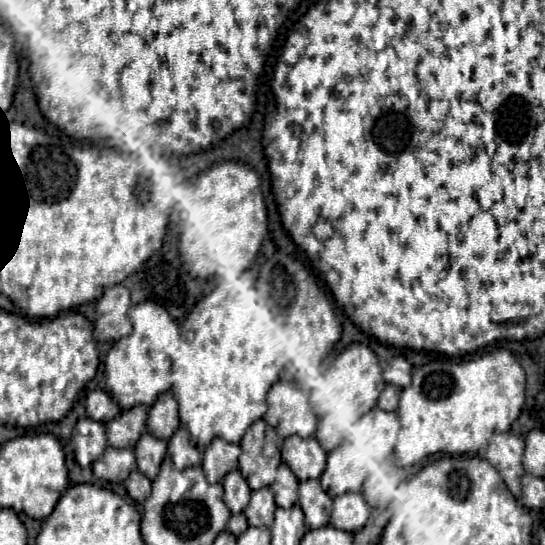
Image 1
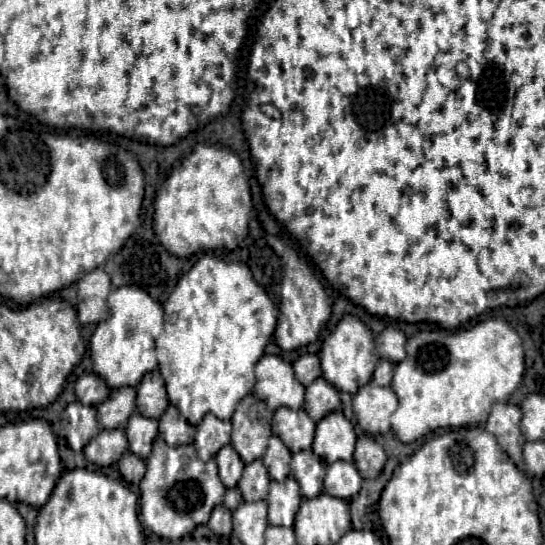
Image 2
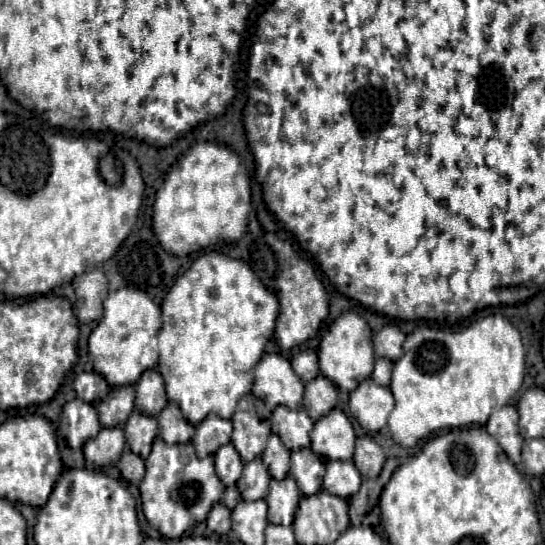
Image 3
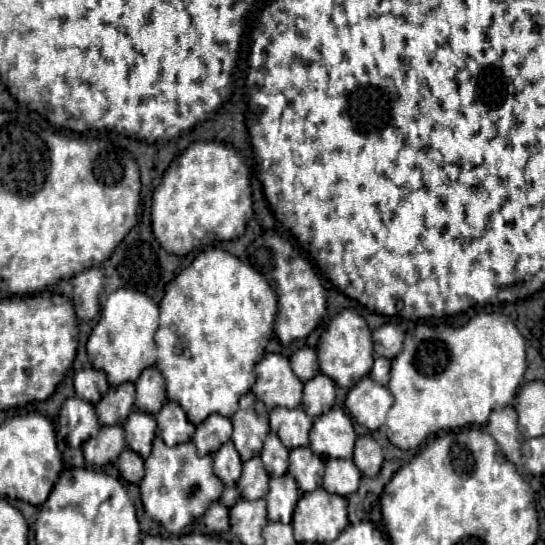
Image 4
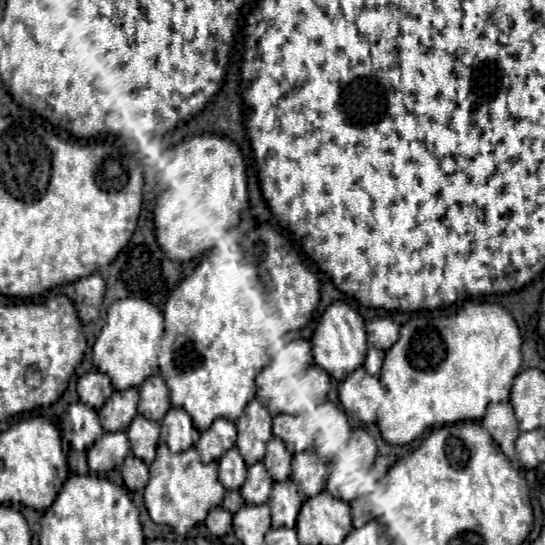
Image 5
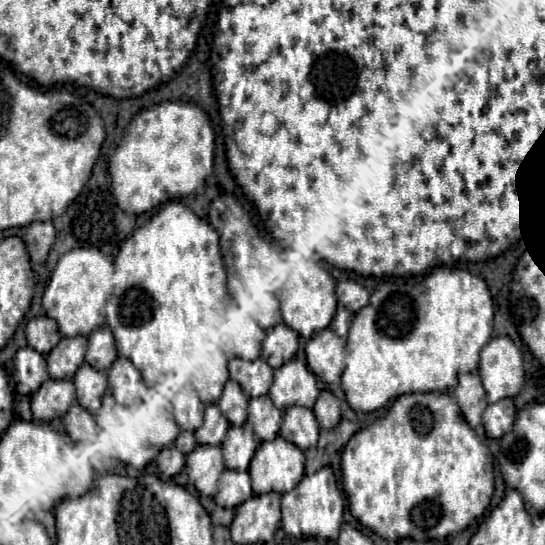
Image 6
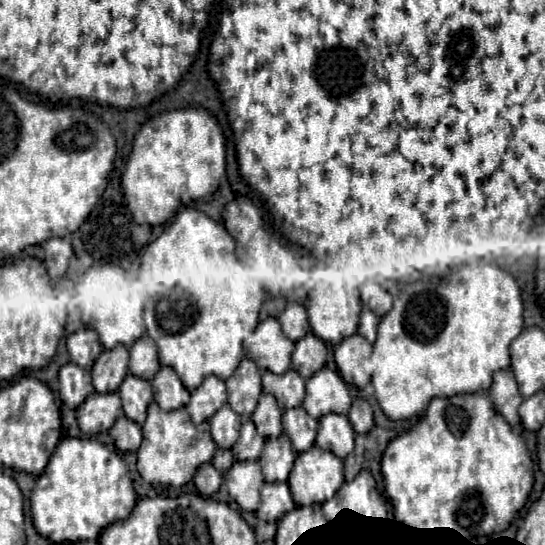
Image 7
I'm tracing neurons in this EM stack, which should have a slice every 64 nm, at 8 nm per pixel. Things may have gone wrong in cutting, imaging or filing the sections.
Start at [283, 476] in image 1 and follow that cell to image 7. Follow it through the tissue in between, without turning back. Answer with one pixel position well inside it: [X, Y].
[267, 419]

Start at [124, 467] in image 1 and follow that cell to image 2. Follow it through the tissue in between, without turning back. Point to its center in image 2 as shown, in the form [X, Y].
[105, 451]

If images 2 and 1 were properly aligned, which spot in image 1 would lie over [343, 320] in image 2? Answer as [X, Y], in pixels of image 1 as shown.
[350, 341]

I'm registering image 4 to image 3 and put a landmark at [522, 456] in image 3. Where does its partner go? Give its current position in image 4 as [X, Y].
[522, 456]

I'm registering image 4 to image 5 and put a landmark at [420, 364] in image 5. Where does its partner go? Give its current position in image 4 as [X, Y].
[425, 371]

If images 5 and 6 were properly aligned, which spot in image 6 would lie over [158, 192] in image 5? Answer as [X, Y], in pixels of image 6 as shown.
[115, 144]

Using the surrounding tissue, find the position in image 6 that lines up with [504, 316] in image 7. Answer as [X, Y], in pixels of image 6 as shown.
[476, 320]

